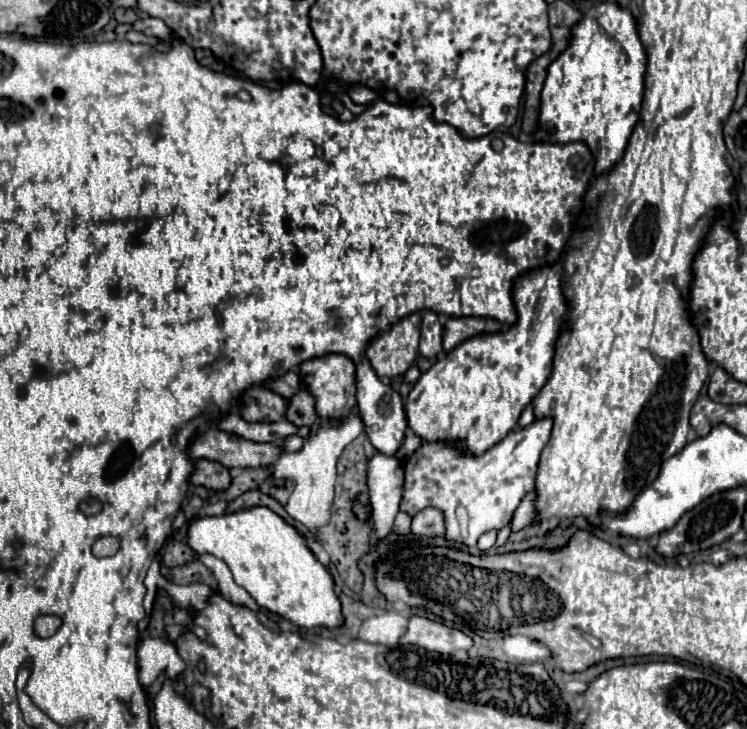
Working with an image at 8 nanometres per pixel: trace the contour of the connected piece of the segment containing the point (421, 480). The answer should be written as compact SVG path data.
M538 419L524 429L510 431L500 443L480 457L458 453L448 443L426 443L404 463L404 493L400 511L414 517L426 507L440 509L446 523L446 539L464 547L476 547L480 535L510 525L516 507L534 489L536 467L552 431L552 419Z

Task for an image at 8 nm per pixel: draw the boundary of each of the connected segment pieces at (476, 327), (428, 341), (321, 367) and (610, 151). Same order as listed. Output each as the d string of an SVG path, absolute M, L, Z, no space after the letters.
M460 317L460 319L448 319L444 325L444 353L452 351L456 345L464 343L470 337L482 335L482 333L498 333L500 321L490 317Z
M424 311L420 331L420 355L436 357L442 351L442 323L434 311Z
M324 355L318 359L310 359L298 365L300 383L308 389L316 399L316 413L322 419L342 417L356 407L356 387L354 387L354 363L346 355Z
M604 1L598 7L586 11L582 21L572 27L572 41L568 49L550 63L542 97L540 97L540 121L538 131L532 135L534 141L544 143L574 143L582 141L590 147L596 157L596 175L608 171L628 145L628 137L638 121L640 103L644 95L644 73L646 73L646 49L638 35L638 21L628 7L620 7L612 1Z

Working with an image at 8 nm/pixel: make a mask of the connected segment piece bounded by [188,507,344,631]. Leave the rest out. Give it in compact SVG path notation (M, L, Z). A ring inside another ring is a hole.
M252 507L252 509L242 509L238 513L230 515L220 515L220 517L200 517L190 523L188 527L188 545L200 555L208 553L214 557L220 557L228 569L234 575L234 581L244 587L252 599L266 611L272 611L284 619L288 619L292 625L300 629L336 629L344 625L344 615L342 615L342 605L340 599L334 591L334 579L332 573L326 565L322 565L314 553L308 549L304 537L288 525L284 519L280 519L276 513L272 513L266 507Z

